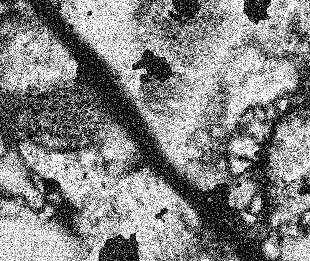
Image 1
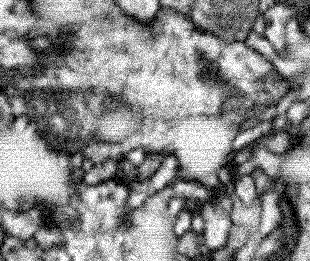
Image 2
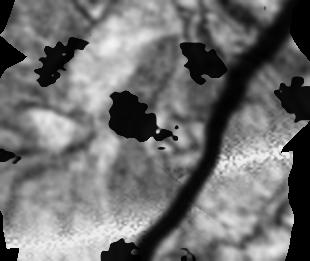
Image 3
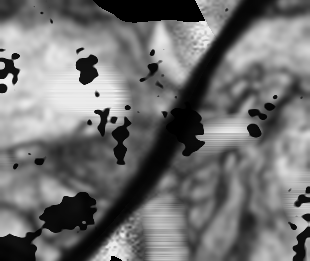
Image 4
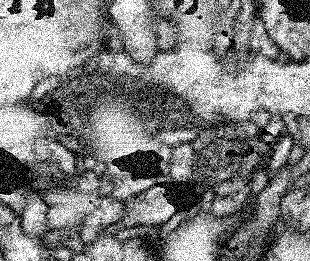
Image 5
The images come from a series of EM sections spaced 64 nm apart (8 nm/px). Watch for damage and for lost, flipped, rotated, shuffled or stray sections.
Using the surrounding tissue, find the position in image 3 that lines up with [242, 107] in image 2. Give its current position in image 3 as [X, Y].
[154, 50]

